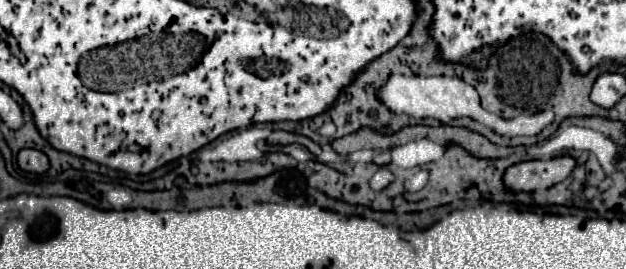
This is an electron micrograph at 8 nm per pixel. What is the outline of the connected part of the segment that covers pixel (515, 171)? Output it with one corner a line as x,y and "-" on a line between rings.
557,157
557,159
539,159
539,161
523,161
511,165
505,175
503,183
507,191
519,193
533,193
541,189
549,189
571,175
575,169
575,161
571,157

